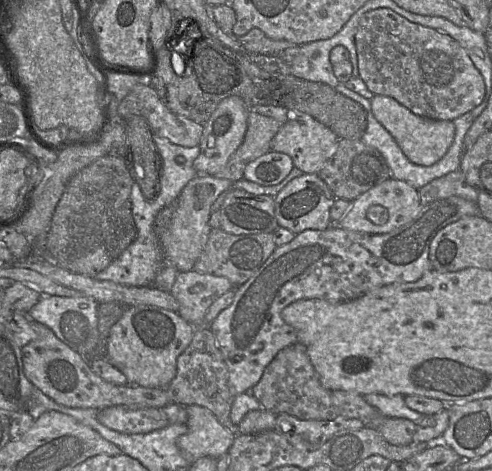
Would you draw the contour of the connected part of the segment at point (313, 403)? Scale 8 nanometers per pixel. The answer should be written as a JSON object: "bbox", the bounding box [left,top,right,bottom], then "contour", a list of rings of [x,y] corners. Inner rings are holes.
{"bbox":[251,343,417,445],"contour":[[[295,343],[281,349],[265,367],[259,382],[251,389],[262,409],[275,415],[287,413],[301,420],[333,420],[339,416],[360,419],[365,426],[375,429],[392,445],[409,445],[417,425],[406,418],[386,417],[369,405],[355,391],[325,388],[306,353],[303,345]]]}

